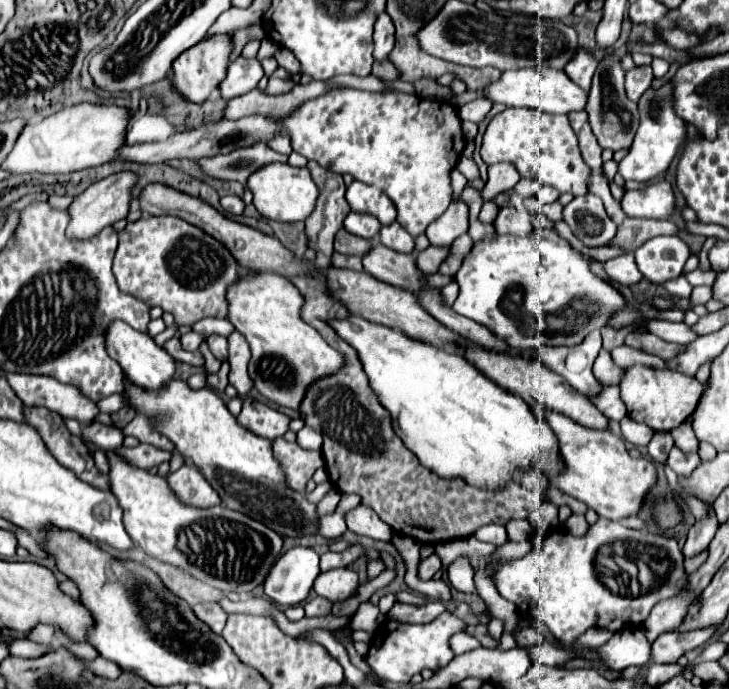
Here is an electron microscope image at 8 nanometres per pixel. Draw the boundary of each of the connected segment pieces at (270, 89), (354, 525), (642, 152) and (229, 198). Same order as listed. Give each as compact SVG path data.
M277 67L275 73L269 77L269 85L265 89L267 95L281 95L281 93L287 93L293 89L293 79L291 79L291 73L285 71L283 67Z
M359 505L351 509L351 513L345 513L345 523L347 523L347 529L357 535L367 535L379 541L389 541L393 537L393 529L389 529L389 525L385 525L373 513L373 509L365 505Z
M665 83L659 91L655 89L645 91L645 95L639 101L639 113L641 113L641 125L639 125L639 131L635 135L631 149L619 163L619 173L623 175L623 179L647 183L655 179L659 173L663 173L673 161L673 157L679 153L679 149L683 147L687 139L687 125L673 111L671 83Z
M225 195L225 197L221 197L221 205L223 205L225 211L229 211L233 215L241 215L243 213L243 201L237 195Z

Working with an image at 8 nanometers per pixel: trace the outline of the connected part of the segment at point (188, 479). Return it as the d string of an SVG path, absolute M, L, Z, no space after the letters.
M195 465L179 467L177 471L167 475L167 481L169 481L169 489L177 493L179 501L185 501L187 505L197 505L201 509L221 505L217 491L205 481L205 477L201 477Z

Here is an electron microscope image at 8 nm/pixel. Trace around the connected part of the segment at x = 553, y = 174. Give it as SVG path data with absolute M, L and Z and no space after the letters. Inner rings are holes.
M505 109L503 113L495 115L485 131L481 157L487 165L493 163L513 163L521 177L539 179L545 185L559 189L561 193L585 195L587 193L587 179L589 167L585 165L577 137L569 125L565 115L549 115L541 113L539 109Z

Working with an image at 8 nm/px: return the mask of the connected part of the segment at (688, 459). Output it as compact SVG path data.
M673 447L669 457L667 457L667 465L677 473L677 475L691 475L693 469L701 463L697 453L683 453L679 447Z

